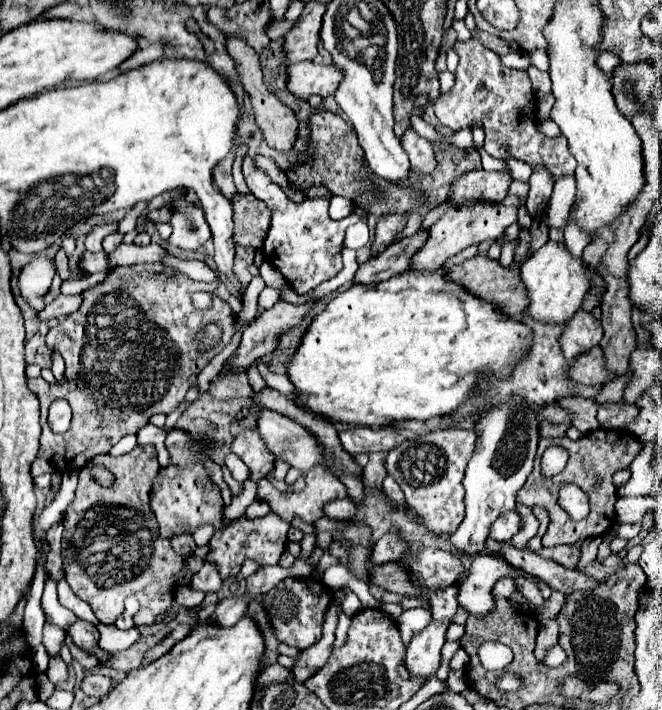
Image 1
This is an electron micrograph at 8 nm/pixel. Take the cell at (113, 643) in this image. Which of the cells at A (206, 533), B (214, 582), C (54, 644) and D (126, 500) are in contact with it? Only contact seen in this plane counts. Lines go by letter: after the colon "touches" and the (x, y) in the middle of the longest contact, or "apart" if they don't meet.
A: apart
B: apart
C: apart
D: touches (107, 624)

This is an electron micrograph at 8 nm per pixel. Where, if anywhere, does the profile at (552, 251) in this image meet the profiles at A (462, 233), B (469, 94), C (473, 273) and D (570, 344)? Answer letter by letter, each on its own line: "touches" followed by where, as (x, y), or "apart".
A: apart
B: apart
C: touches (524, 285)
D: touches (572, 315)

